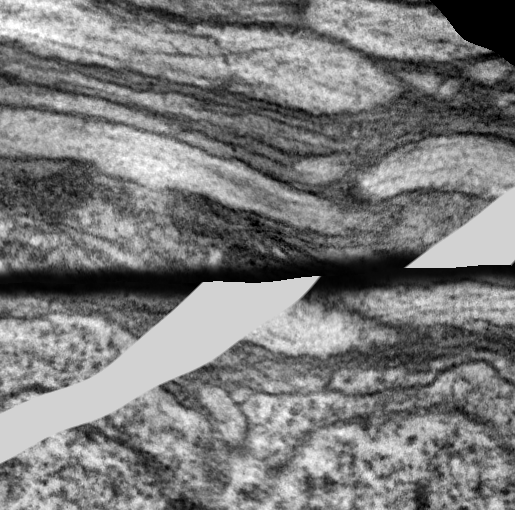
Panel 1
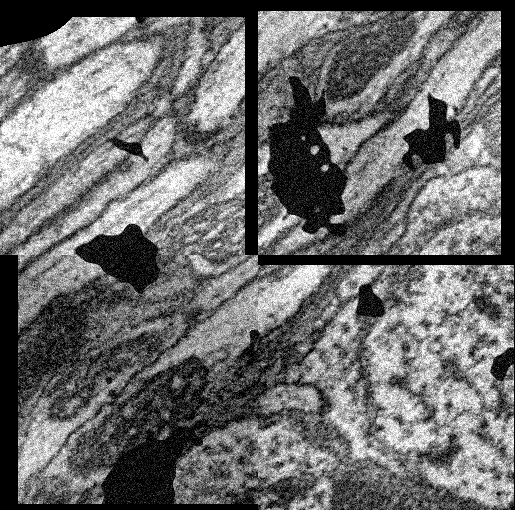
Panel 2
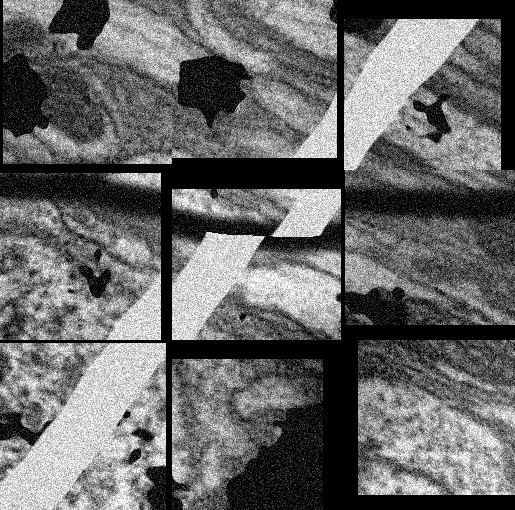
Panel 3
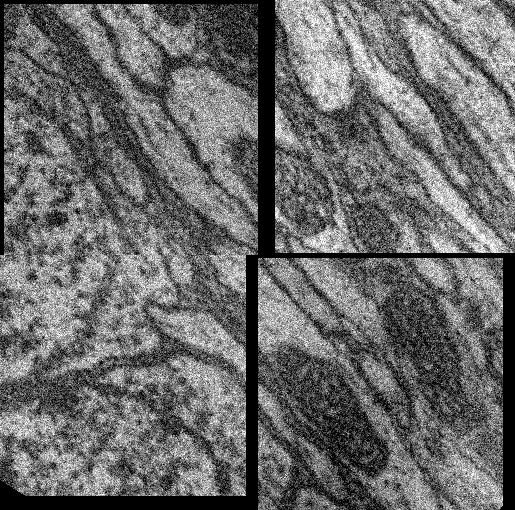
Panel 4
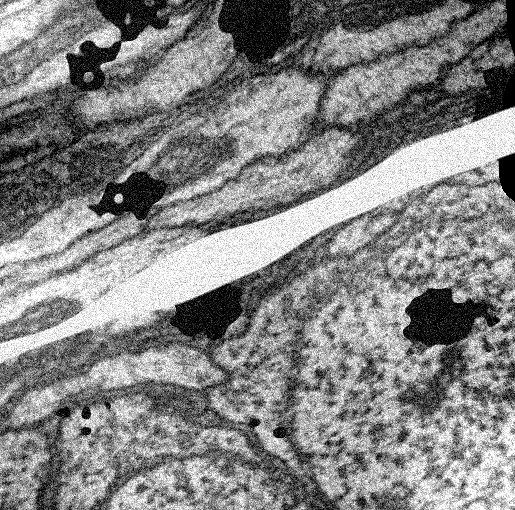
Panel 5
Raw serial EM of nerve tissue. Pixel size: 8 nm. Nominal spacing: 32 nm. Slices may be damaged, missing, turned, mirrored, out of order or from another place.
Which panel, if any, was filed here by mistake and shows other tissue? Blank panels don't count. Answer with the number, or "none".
none

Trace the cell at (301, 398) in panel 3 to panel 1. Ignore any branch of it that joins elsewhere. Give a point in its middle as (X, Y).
(232, 423)

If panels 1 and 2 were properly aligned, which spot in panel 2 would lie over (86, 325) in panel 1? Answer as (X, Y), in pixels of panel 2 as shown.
(207, 444)

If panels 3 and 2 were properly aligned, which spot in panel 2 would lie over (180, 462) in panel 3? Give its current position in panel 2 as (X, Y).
(382, 427)

